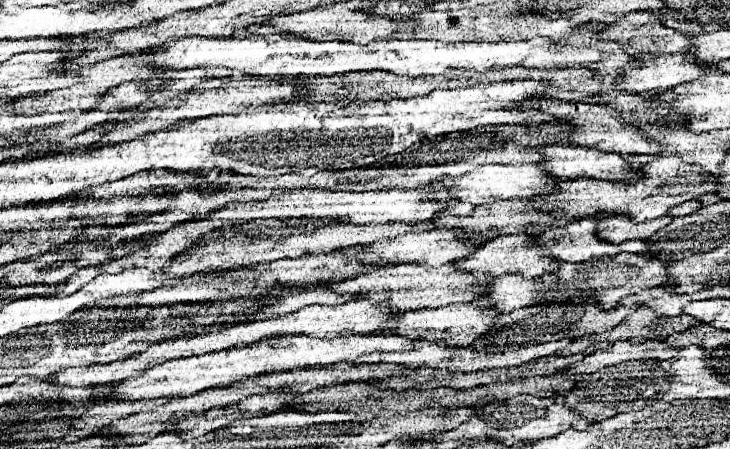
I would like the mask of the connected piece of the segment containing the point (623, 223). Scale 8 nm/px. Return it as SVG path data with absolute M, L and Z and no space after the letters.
M662 216L646 224L634 224L628 218L598 218L598 236L602 236L602 240L610 244L620 244L626 240L646 240L666 224L670 224L670 220L670 216Z

